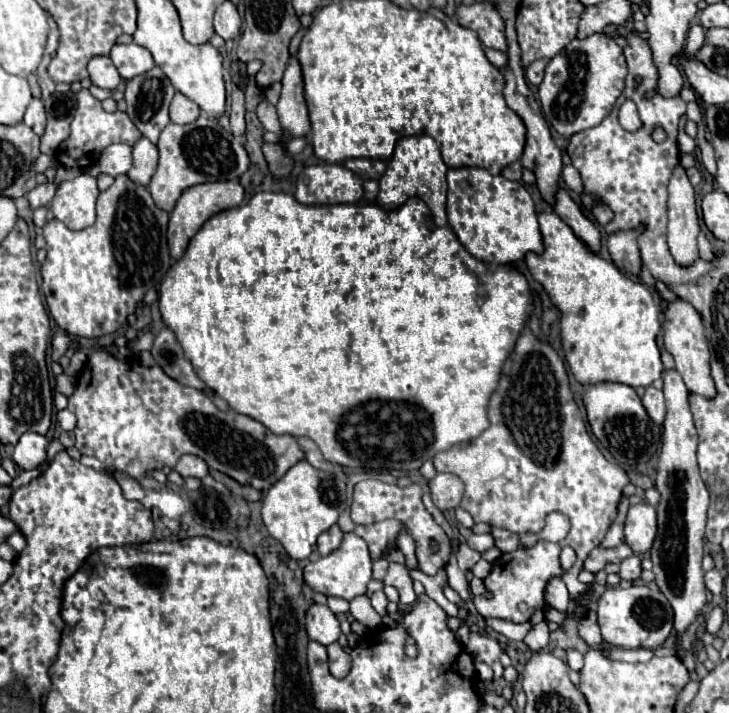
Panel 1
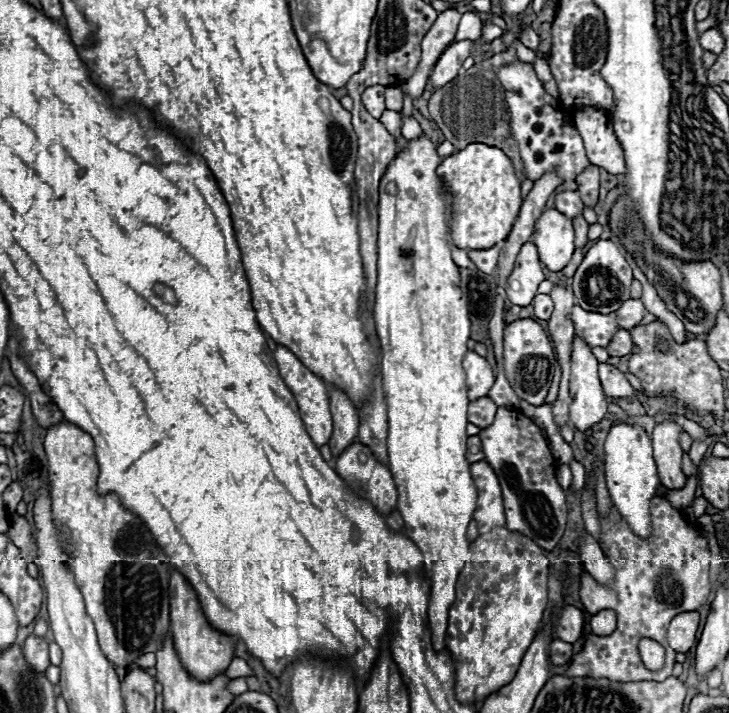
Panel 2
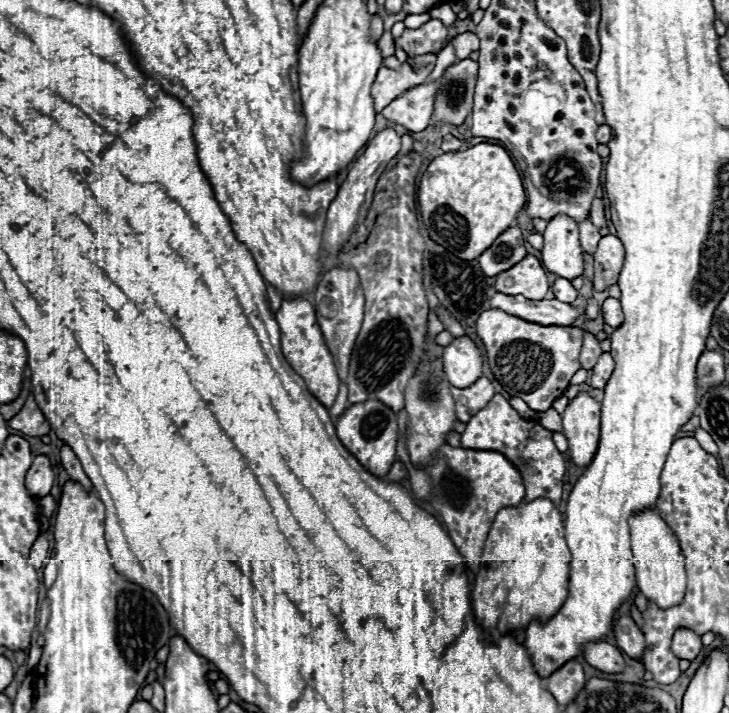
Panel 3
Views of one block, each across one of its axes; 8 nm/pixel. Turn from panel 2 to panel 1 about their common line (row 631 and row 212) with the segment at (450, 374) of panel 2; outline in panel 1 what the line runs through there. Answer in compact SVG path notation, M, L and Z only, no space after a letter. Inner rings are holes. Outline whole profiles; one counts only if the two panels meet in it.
M416 134L408 136L404 140L396 142L394 154L388 160L388 168L384 176L380 178L380 192L378 192L378 206L384 210L396 210L400 208L408 198L418 196L426 202L430 208L434 222L438 226L446 226L446 164L440 156L440 146L432 140L428 134Z

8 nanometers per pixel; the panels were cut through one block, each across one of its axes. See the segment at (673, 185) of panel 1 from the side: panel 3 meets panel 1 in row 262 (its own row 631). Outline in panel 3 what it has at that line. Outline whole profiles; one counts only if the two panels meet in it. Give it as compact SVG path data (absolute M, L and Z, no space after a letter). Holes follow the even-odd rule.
M688 628L676 630L674 640L672 640L672 652L676 658L694 660L700 654L700 650L702 650L702 642L700 642L698 634L694 634Z

